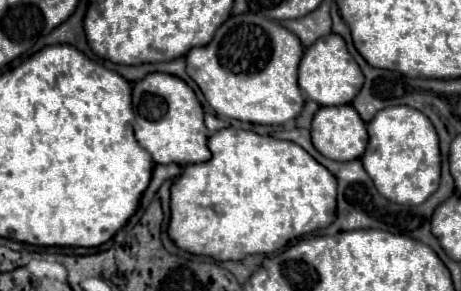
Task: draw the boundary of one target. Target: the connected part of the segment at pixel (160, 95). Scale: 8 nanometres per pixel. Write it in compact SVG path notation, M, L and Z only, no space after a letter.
M152 72L140 82L132 84L132 106L134 106L134 136L138 144L150 152L156 164L196 164L210 158L208 130L204 126L204 112L194 90L180 78Z

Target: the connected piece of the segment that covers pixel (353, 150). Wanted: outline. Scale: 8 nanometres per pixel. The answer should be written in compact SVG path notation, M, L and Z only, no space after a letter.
M350 104L322 106L312 118L310 136L322 156L338 162L360 158L368 138L366 124Z

